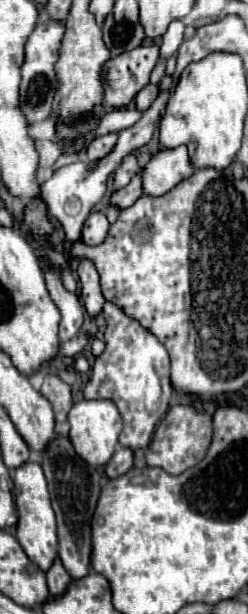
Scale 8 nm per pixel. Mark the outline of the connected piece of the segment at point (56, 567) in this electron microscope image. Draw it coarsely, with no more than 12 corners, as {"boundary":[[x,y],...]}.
{"boundary":[[56,557],[46,571],[50,595],[60,595],[68,583],[62,561]]}

